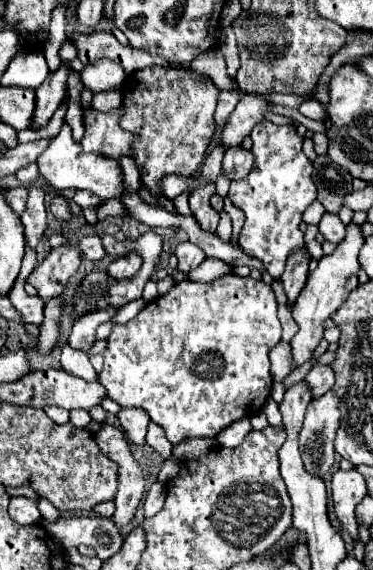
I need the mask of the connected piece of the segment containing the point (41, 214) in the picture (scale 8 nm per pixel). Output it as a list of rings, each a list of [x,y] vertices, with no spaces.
[[[29,186],[29,200],[27,210],[21,214],[21,222],[25,226],[25,242],[31,250],[41,242],[45,226],[47,226],[47,212],[45,212],[45,192],[43,188]]]

